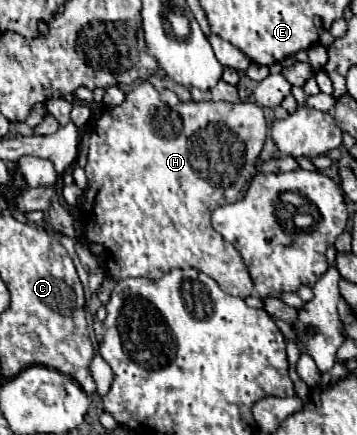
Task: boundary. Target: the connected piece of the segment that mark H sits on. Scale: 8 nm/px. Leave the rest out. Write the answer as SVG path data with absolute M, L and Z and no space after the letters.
M142 81L138 83L136 89L132 89L130 93L126 93L124 103L108 109L100 121L96 123L96 129L90 137L90 151L88 151L88 163L84 167L86 177L88 177L88 187L84 189L84 199L82 199L82 211L86 213L88 225L84 227L88 243L90 243L90 251L96 255L100 267L116 281L126 279L126 277L148 277L148 279L160 279L162 275L166 275L172 269L200 269L202 273L210 275L226 293L236 295L236 297L248 297L254 293L254 285L252 285L252 277L240 257L240 253L234 249L232 243L226 243L224 237L220 233L216 233L212 229L210 223L210 215L216 207L220 207L222 203L232 203L244 197L252 177L256 175L256 161L258 155L264 147L266 141L266 119L262 109L256 103L212 103L212 101L202 101L202 103L178 103L176 107L168 107L162 99L160 93L152 87L152 83Z

